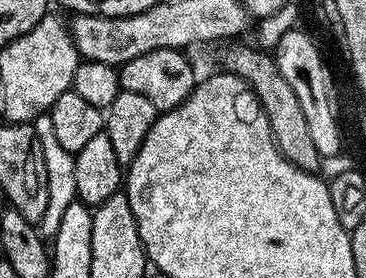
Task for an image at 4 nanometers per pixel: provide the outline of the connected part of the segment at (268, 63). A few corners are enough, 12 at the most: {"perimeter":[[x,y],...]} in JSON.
{"perimeter":[[223,47],[221,67],[256,94],[280,154],[317,173],[324,164],[304,110],[273,55]]}

